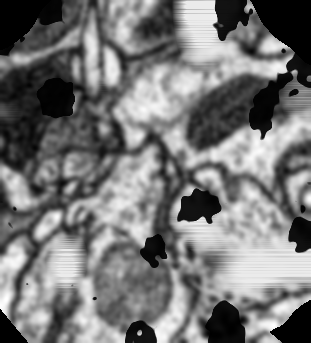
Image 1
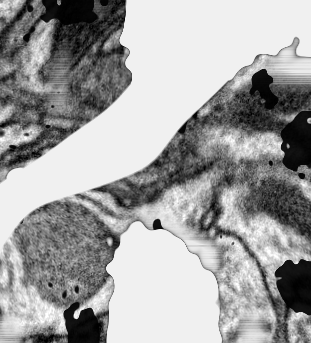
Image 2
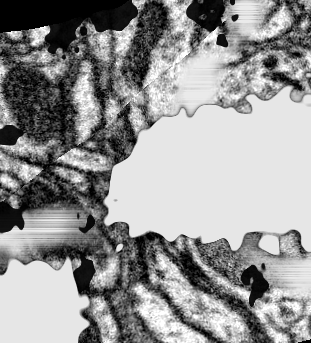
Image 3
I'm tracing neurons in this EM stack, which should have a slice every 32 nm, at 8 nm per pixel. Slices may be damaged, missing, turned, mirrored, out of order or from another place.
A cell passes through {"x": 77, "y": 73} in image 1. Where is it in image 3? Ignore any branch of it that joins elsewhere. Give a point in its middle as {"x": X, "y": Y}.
{"x": 9, "y": 182}

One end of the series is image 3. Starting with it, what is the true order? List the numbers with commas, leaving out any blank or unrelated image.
3, 2, 1

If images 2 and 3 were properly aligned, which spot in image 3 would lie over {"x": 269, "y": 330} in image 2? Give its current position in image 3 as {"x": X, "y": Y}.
{"x": 274, "y": 55}

